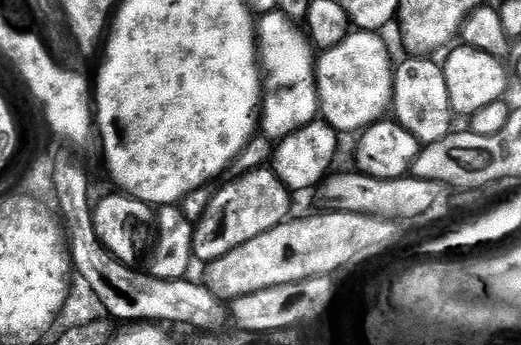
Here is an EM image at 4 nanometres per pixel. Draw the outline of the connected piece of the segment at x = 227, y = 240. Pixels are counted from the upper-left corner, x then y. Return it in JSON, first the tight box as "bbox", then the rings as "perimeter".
{"bbox":[194,167,292,265],"perimeter":[[[273,167],[257,168],[227,181],[223,188],[219,187],[215,191],[212,202],[208,202],[204,214],[194,225],[194,259],[203,265],[212,263],[216,258],[224,258],[228,250],[236,250],[236,246],[244,246],[244,242],[252,242],[252,238],[260,238],[260,234],[272,230],[277,224],[285,224],[291,215],[292,193],[284,186],[284,182],[280,182]]]}

